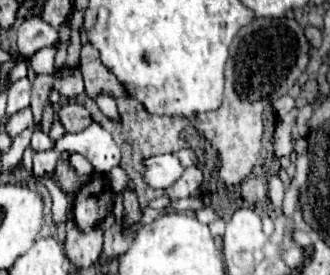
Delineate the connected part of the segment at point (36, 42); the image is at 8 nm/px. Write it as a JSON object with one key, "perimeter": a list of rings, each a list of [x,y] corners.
{"perimeter":[[[40,16],[26,18],[18,28],[18,54],[16,64],[32,54],[36,54],[40,48],[54,46],[58,42],[58,30],[52,28],[48,22],[44,22]]]}

